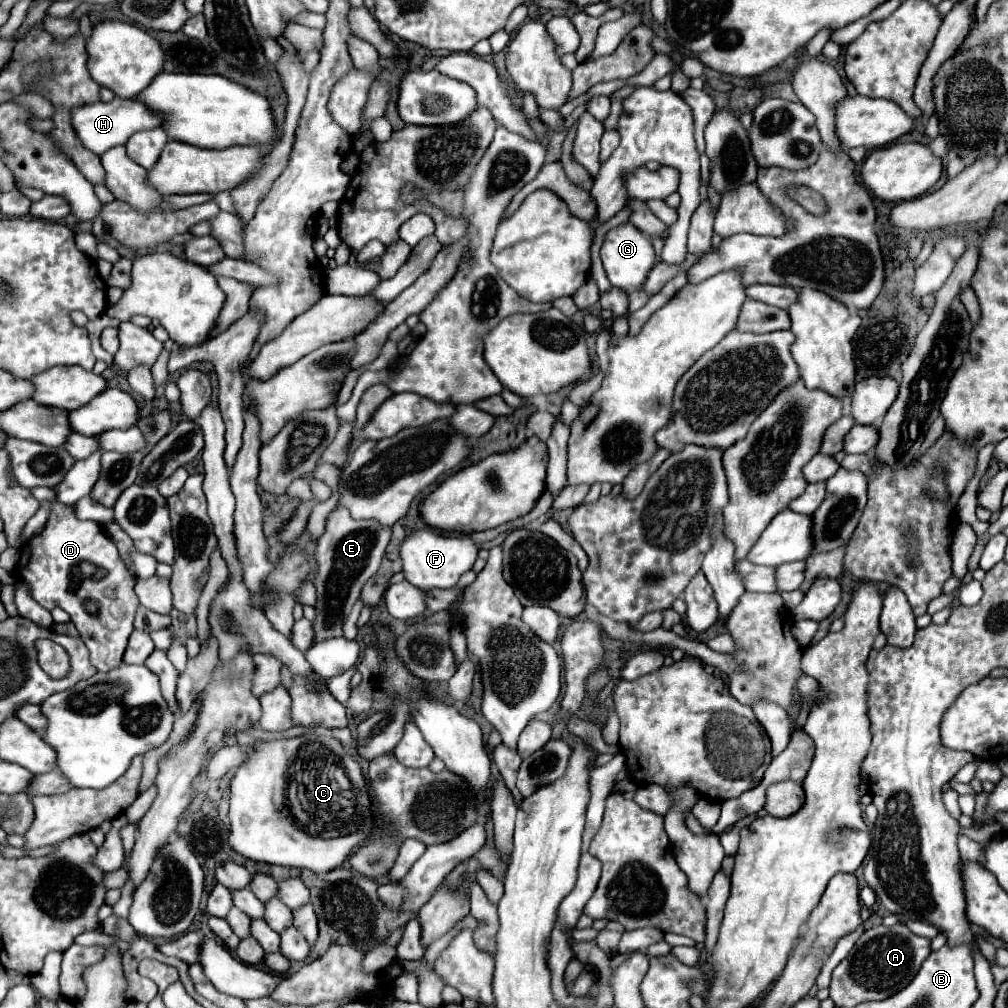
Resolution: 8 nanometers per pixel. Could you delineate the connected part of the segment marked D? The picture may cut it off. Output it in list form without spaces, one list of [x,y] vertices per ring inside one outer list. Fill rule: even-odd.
[[[55,503],[45,529],[21,549],[15,575],[27,585],[29,595],[41,607],[49,611],[61,607],[71,615],[71,621],[91,653],[91,663],[99,671],[121,665],[139,607],[139,599],[133,591],[137,577],[127,569],[115,543],[99,523],[81,521],[75,517],[73,507],[57,507]]]

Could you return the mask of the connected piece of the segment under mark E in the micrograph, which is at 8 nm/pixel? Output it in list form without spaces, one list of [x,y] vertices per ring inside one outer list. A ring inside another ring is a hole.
[[[337,507],[327,517],[327,527],[323,537],[315,545],[315,561],[317,561],[317,577],[313,579],[317,589],[315,611],[317,617],[313,621],[315,643],[343,637],[343,623],[361,595],[361,587],[373,577],[381,565],[385,549],[389,545],[391,531],[385,531],[379,523],[373,521],[355,521],[351,519],[345,507]]]

